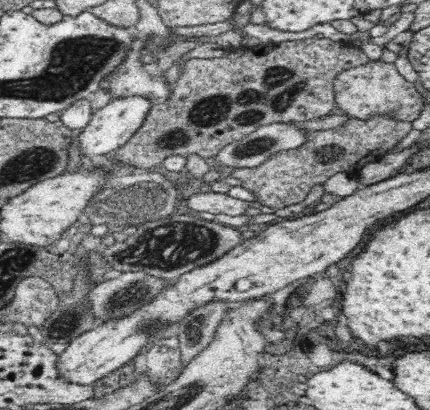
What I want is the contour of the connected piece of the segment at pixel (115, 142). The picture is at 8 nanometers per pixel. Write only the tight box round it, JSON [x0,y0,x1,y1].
[79,96,153,163]

